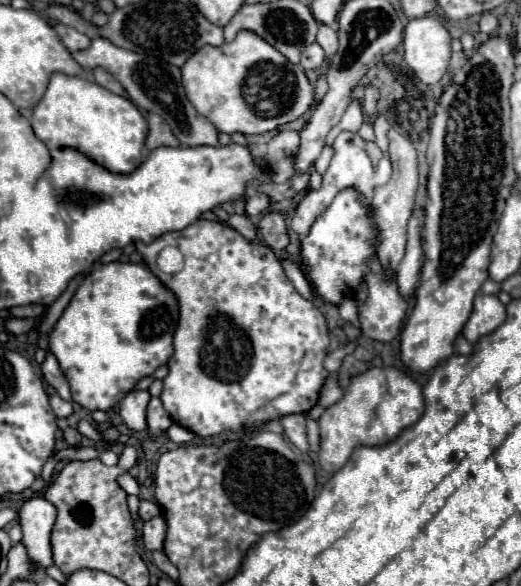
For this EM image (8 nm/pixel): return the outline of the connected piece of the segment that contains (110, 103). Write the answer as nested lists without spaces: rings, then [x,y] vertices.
[[[54,73],[42,101],[32,111],[30,123],[36,137],[48,149],[72,147],[112,173],[128,175],[142,163],[148,135],[146,117],[130,99],[112,95],[90,79]]]

